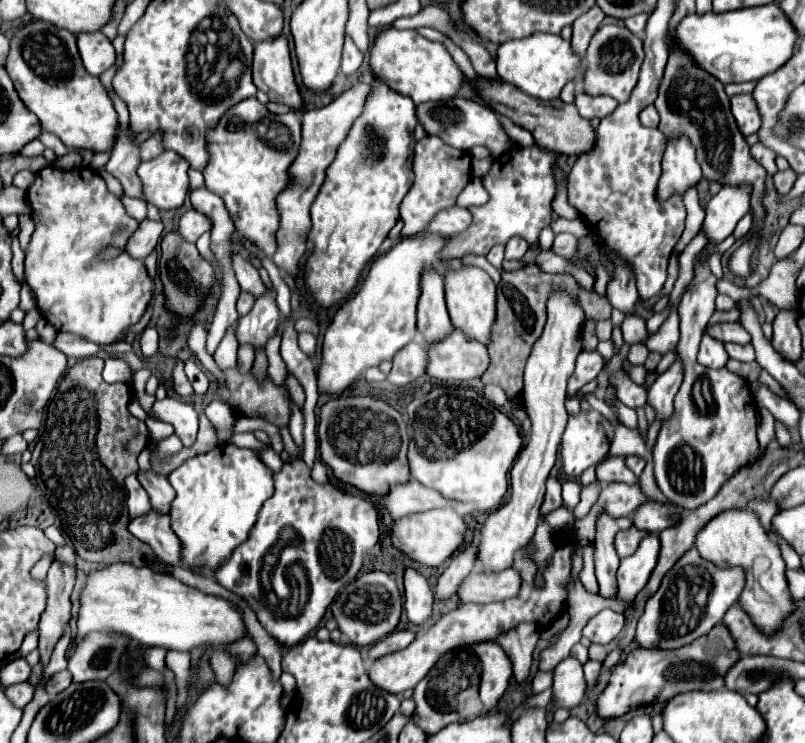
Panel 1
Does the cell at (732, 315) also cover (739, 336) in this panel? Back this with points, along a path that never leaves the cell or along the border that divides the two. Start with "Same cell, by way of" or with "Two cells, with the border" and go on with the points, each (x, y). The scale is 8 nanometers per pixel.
Two cells, with the border (707, 327), (714, 326), (715, 324), (739, 322)

